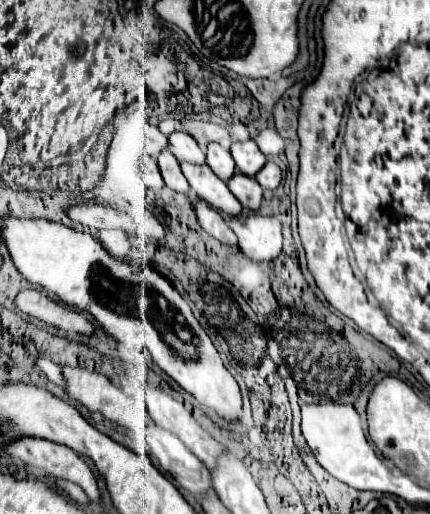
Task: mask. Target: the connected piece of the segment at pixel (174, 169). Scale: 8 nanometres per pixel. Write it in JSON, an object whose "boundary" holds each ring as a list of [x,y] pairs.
{"boundary":[[[163,151],[157,161],[165,185],[173,191],[185,193],[189,189],[189,183],[185,183],[185,176],[179,167],[179,161],[169,151]]]}

